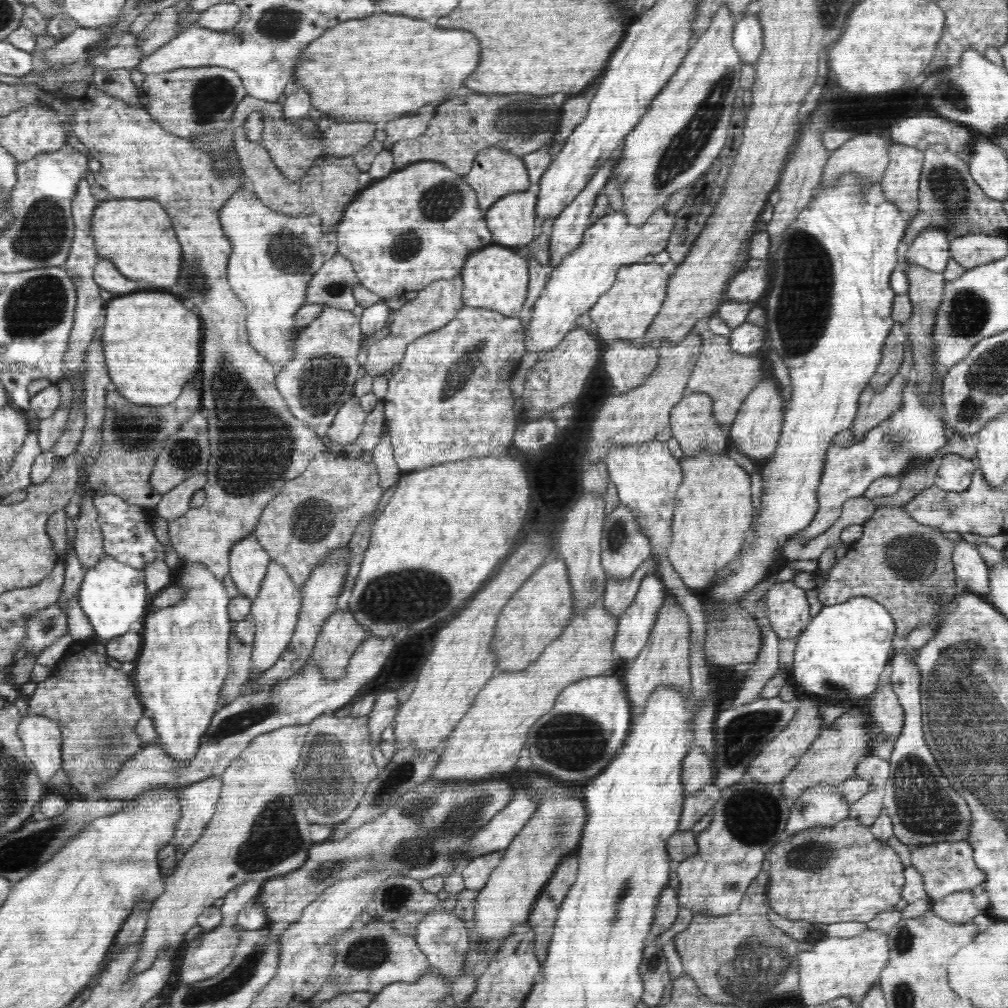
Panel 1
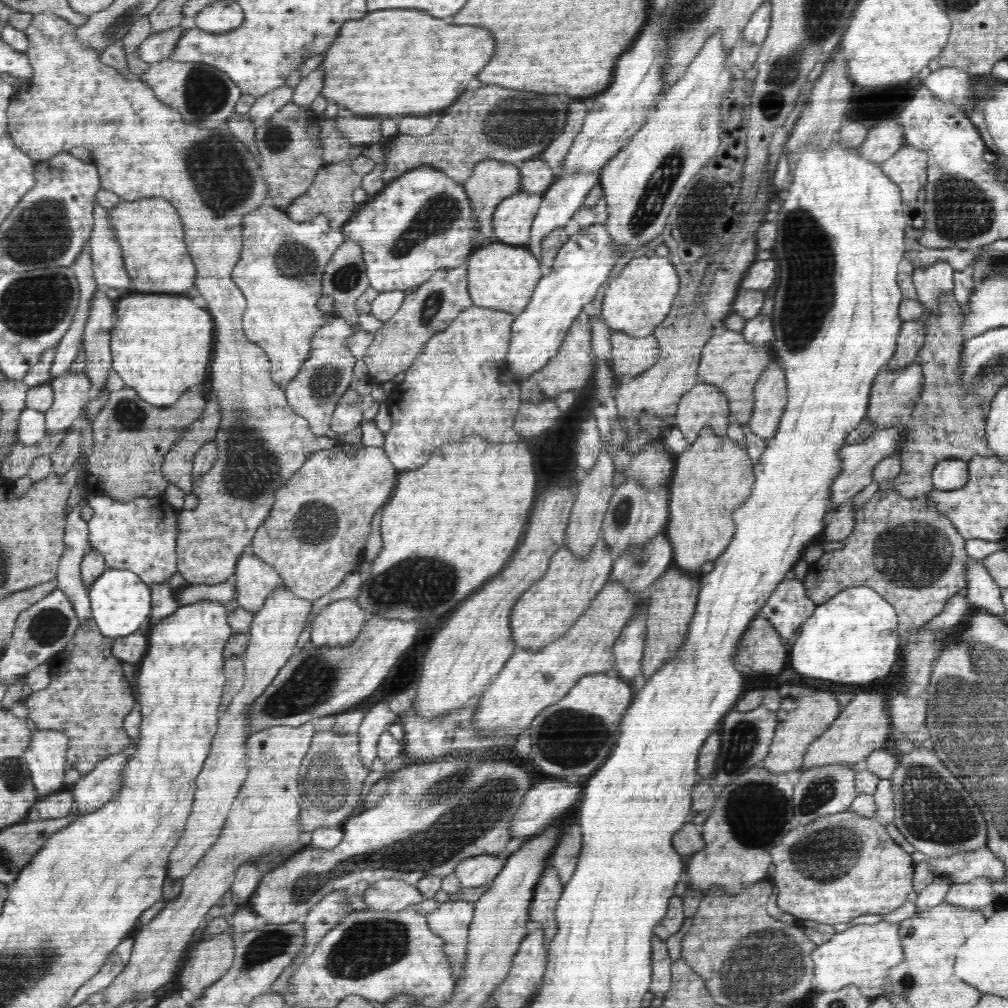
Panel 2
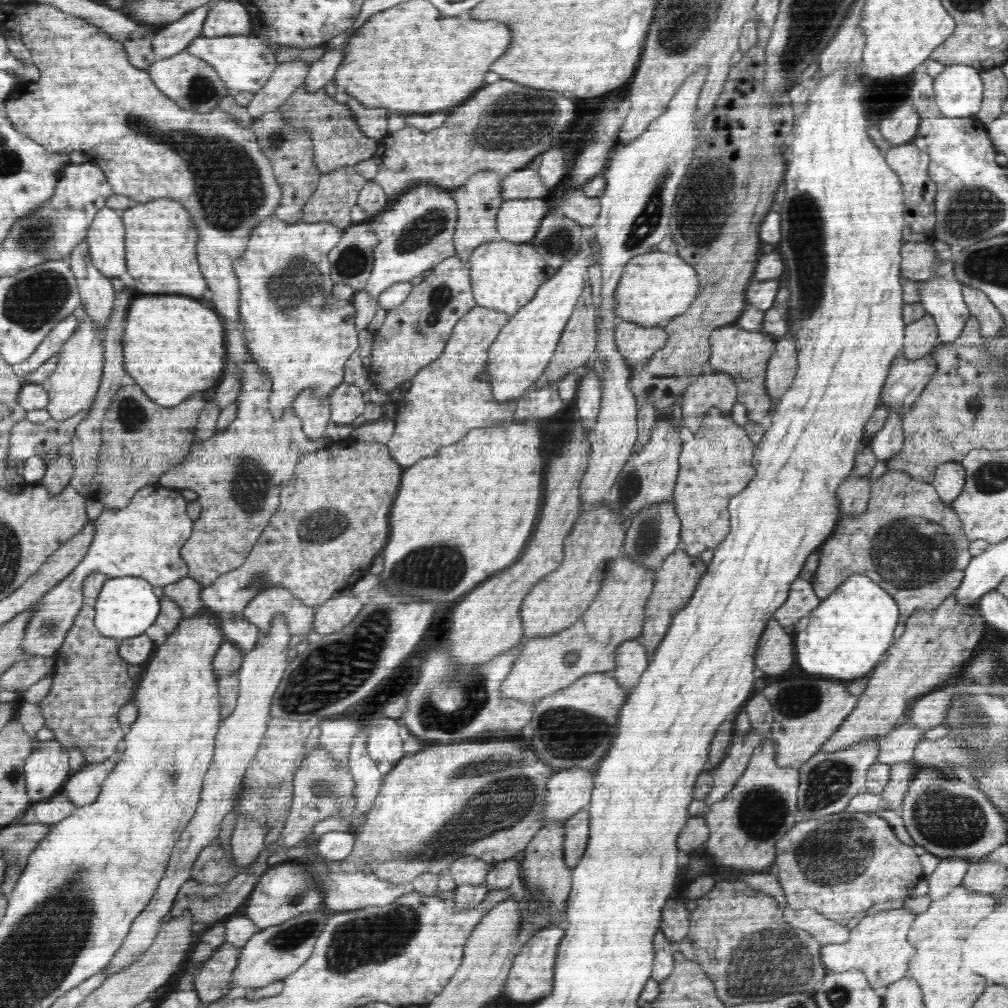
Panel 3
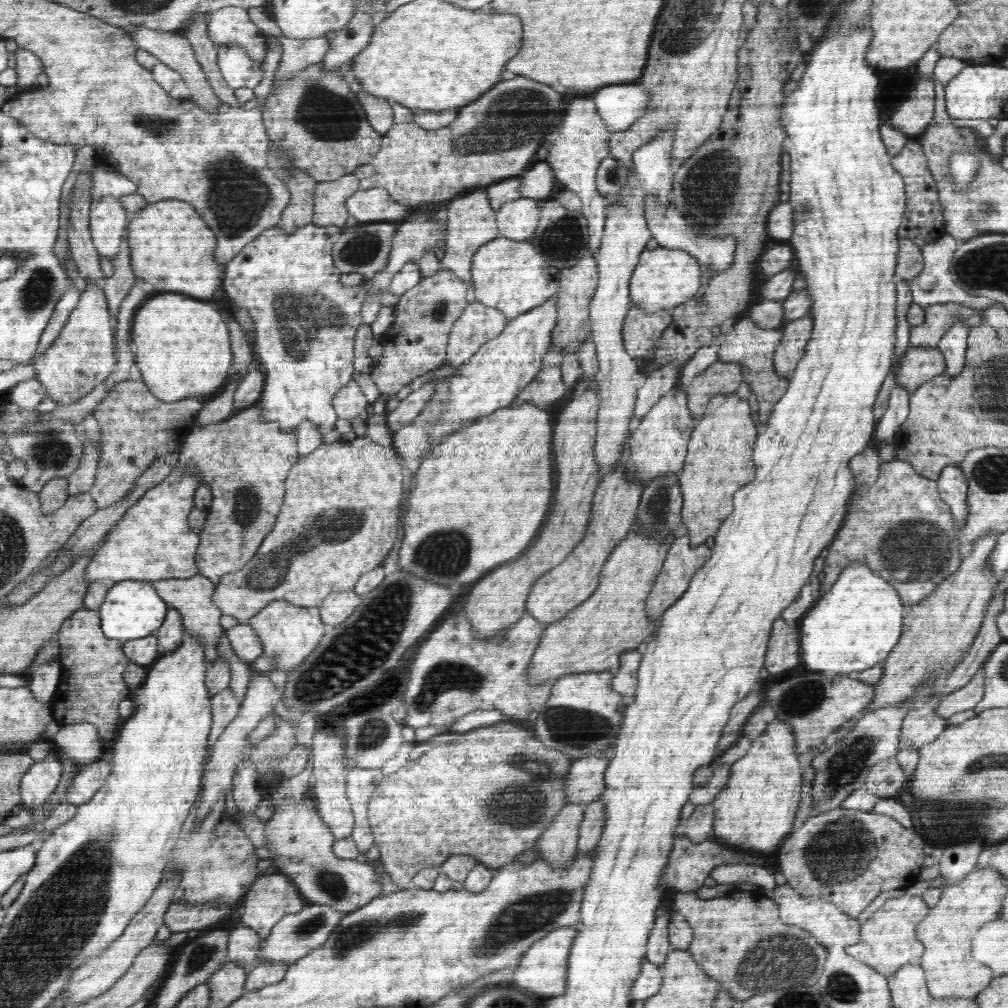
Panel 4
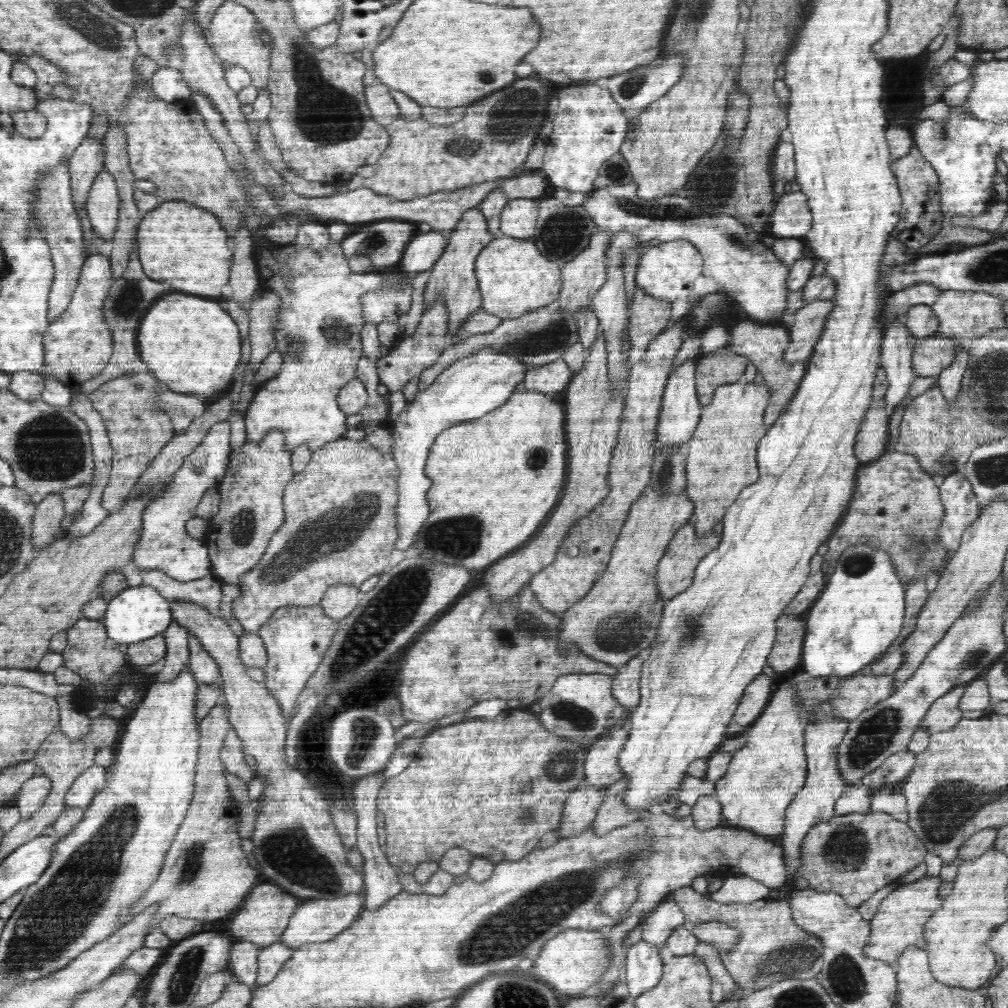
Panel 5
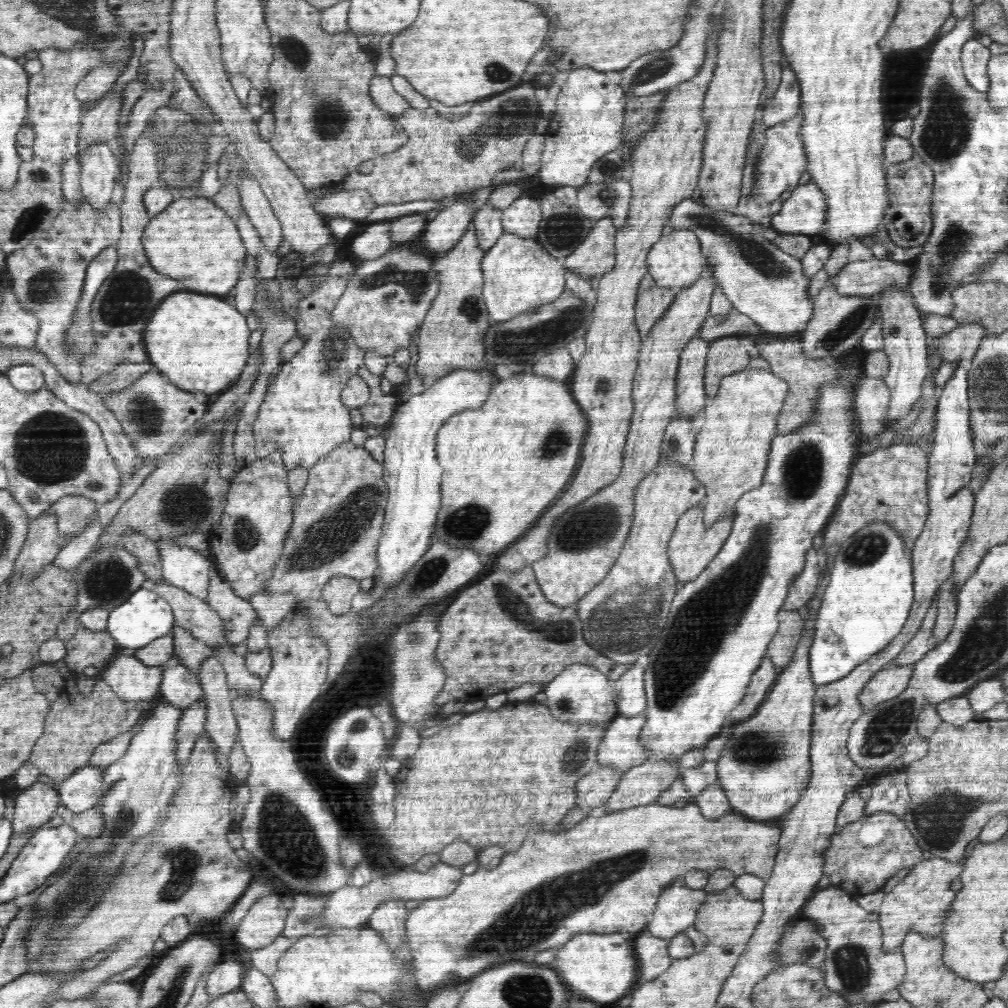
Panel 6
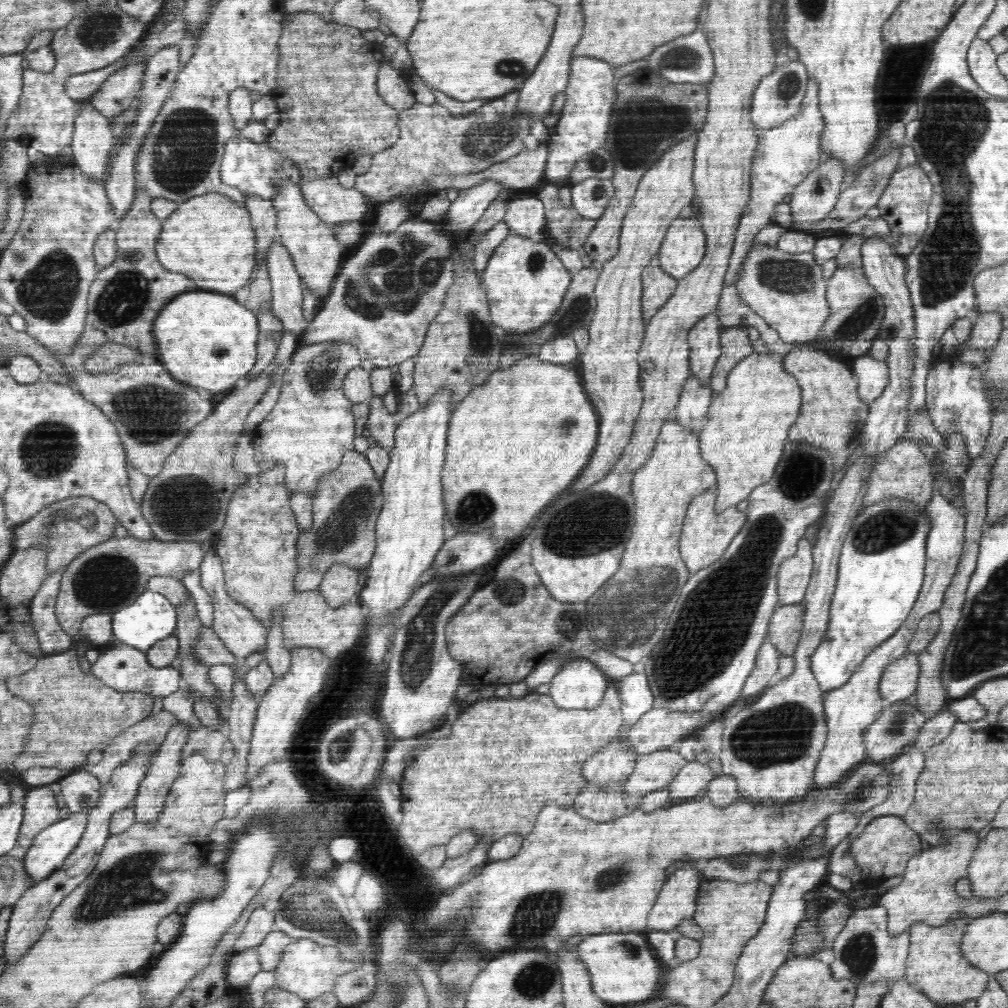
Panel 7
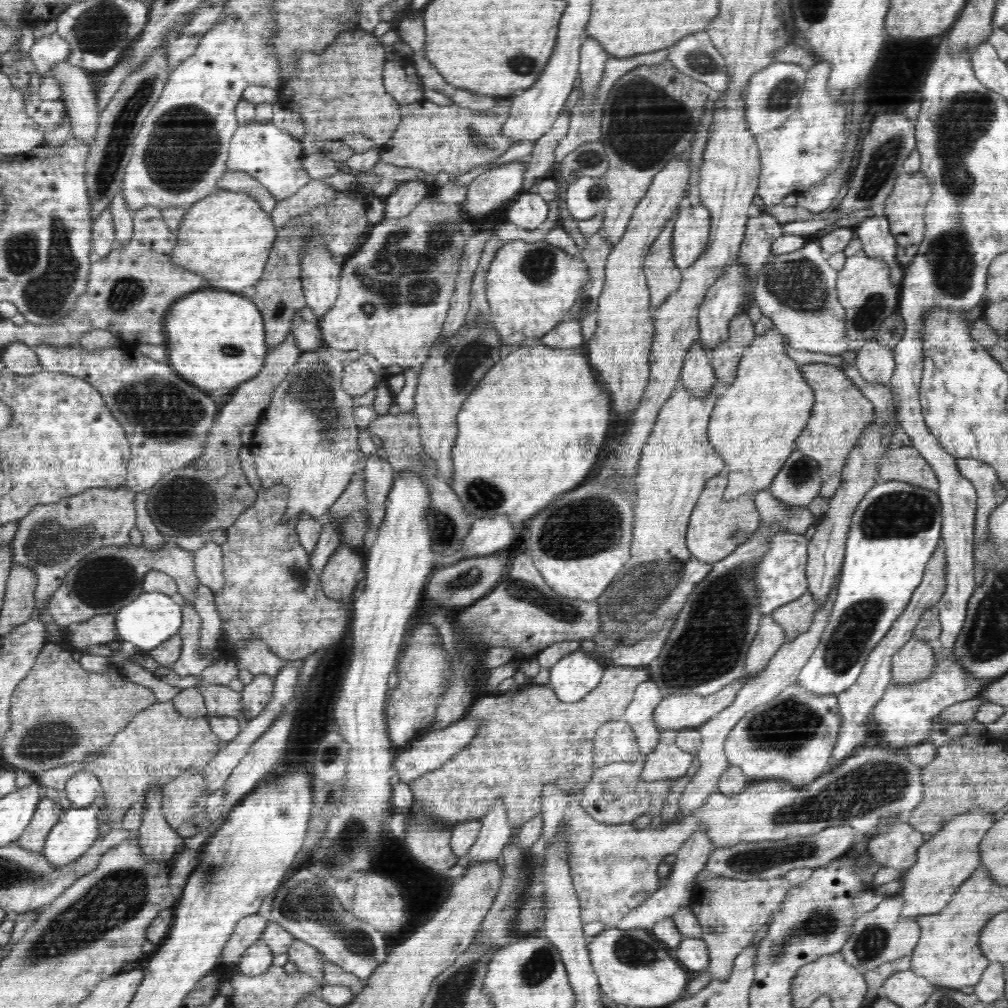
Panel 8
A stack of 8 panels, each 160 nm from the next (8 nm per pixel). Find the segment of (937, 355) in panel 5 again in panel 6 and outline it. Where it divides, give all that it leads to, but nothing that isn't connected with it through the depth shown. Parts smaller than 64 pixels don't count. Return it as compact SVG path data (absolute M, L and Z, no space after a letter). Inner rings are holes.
M972 322L956 327L941 337L933 339L931 348L939 354L943 362L972 360L979 349L979 344L987 335L983 323Z

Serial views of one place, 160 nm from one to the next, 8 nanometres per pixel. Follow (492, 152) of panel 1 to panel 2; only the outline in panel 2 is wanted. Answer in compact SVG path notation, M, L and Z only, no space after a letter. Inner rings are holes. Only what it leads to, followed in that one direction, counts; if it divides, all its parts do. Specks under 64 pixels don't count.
M487 160L478 162L467 181L463 182L468 200L472 203L472 218L476 221L476 235L473 236L474 246L480 248L490 242L497 242L493 231L493 214L495 208L505 198L520 191L520 172L518 165L509 165Z

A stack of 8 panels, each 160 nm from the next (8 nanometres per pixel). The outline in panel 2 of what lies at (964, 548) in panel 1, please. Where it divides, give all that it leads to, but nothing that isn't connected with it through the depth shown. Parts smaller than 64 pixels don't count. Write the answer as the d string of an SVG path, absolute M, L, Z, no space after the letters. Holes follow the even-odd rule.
M972 561L972 564L967 568L967 601L974 609L982 609L1002 617L1005 608L1002 602L1002 588L992 579L992 576L986 571L986 568L980 561Z

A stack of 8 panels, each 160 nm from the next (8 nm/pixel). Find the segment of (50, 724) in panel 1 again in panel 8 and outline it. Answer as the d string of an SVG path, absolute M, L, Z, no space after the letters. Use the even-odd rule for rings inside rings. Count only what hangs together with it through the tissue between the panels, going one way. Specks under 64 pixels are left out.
M42 796L36 805L32 820L26 825L24 832L17 838L16 842L26 850L40 853L48 833L61 819L64 812L65 810L59 803Z

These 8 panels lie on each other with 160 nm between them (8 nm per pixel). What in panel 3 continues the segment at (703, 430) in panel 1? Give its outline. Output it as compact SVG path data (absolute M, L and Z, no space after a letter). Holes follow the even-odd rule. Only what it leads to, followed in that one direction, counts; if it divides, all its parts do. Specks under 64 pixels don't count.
M723 371L700 375L688 388L681 400L684 425L696 434L711 408L730 412L736 404L738 390L734 379Z

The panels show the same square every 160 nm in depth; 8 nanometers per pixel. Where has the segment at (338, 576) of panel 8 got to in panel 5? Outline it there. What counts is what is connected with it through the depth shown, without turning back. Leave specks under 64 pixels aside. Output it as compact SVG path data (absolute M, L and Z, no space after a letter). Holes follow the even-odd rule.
M341 583L328 588L320 605L332 620L341 621L359 605L364 595L359 587Z

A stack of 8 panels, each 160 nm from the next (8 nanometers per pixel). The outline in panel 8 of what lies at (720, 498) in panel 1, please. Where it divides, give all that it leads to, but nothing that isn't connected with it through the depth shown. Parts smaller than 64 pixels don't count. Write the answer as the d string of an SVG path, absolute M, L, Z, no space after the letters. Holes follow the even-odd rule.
M775 329L766 331L763 335L756 335L754 342L748 346L740 359L734 382L730 383L730 388L714 406L710 424L707 426L708 438L712 438L716 454L724 458L728 479L723 492L724 500L738 499L740 495L749 491L768 489L792 452L797 451L794 440L811 417L815 391L804 378L800 365L787 354L788 349L787 338L780 332L775 332Z

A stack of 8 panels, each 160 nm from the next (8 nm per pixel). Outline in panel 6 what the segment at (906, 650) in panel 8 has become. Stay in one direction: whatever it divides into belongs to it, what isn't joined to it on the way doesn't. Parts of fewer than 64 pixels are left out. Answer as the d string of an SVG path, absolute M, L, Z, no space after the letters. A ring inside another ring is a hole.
M914 665L893 666L879 670L859 694L864 712L870 712L877 704L895 699L909 685Z

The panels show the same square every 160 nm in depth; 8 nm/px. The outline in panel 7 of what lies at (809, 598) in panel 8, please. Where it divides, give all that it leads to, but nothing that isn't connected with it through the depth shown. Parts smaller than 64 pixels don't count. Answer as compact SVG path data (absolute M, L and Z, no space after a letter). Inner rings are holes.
M805 603L776 607L771 616L767 639L781 656L793 656L803 633Z

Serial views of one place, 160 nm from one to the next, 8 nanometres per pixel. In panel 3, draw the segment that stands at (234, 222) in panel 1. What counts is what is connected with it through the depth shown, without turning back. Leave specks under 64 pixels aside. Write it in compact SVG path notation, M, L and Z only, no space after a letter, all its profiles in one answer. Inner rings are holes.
M272 215L264 218L260 221L255 229L251 232L246 250L244 254L237 258L232 266L237 276L238 287L240 287L240 320L244 325L244 332L246 332L246 338L248 338L248 346L250 346L250 353L252 358L256 361L256 365L260 365L260 368L264 369L264 372L268 373L270 380L272 381L271 396L269 397L269 409L276 419L281 419L283 414L288 409L292 409L294 399L297 394L300 394L304 389L310 389L314 391L314 395L318 399L330 396L333 390L338 388L339 384L343 383L344 378L344 363L348 362L348 358L352 356L353 352L356 352L358 348L358 330L355 325L355 306L351 301L337 300L332 295L332 289L335 285L332 282L330 274L330 262L328 258L329 252L340 242L343 229L334 226L329 222L315 222L315 223L286 223L281 221Z

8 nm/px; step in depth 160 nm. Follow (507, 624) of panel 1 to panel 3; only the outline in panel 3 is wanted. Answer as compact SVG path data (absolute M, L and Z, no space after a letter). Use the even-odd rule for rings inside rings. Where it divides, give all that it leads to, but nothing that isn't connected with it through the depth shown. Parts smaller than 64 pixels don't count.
M593 506L594 508L588 510L586 514L582 513L582 518L578 518L578 524L575 524L570 536L564 542L562 565L555 572L548 574L541 582L534 585L521 604L520 616L523 637L527 640L554 635L558 631L566 630L568 626L572 626L594 602L594 598L596 598L614 558L620 555L629 528L628 522L616 517L614 513L608 511L606 506Z

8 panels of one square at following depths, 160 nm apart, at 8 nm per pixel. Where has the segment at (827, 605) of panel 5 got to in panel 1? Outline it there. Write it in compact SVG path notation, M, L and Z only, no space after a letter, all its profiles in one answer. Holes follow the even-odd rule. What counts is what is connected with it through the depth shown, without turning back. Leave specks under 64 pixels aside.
M857 595L856 598L848 598L846 602L834 603L832 606L823 605L798 637L797 648L794 651L793 676L814 698L834 704L856 706L856 702L867 698L878 688L881 674L893 655L894 637L895 619L887 611L887 607L875 599Z

